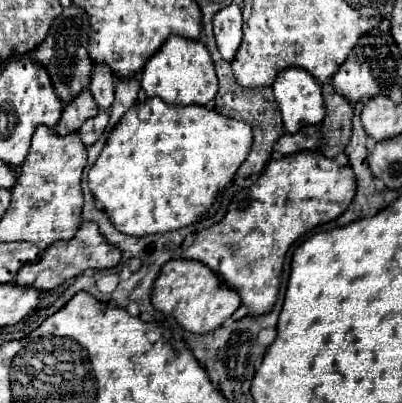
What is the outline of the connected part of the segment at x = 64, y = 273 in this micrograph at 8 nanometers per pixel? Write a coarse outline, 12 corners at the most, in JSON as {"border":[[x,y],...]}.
{"border":[[95,222],[25,264],[19,286],[53,290],[87,268],[115,268],[121,250]]}

